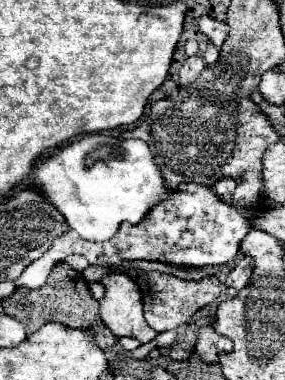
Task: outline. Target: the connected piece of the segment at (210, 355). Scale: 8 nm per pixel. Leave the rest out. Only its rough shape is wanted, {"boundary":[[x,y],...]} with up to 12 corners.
{"boundary":[[211,326],[201,328],[195,352],[203,362],[217,362],[233,344]]}

